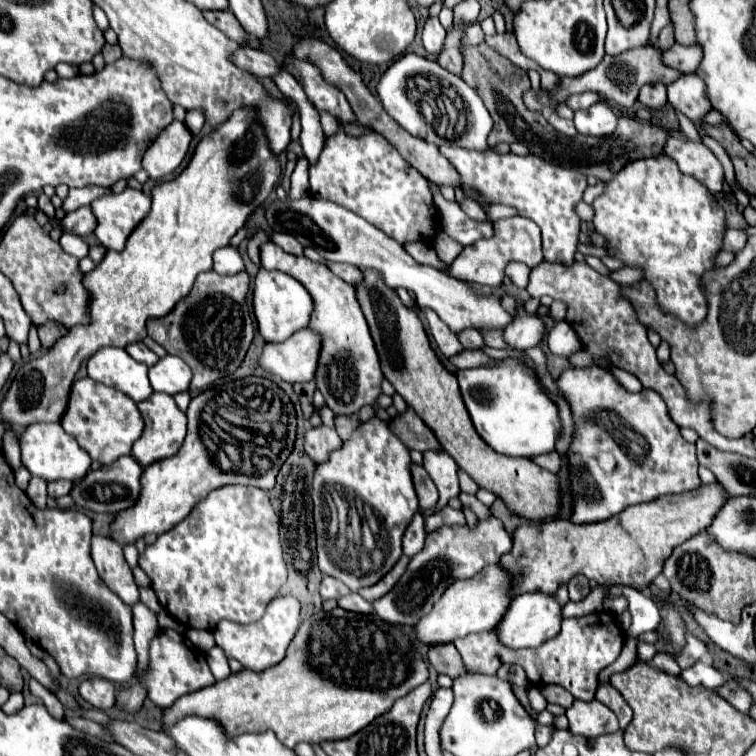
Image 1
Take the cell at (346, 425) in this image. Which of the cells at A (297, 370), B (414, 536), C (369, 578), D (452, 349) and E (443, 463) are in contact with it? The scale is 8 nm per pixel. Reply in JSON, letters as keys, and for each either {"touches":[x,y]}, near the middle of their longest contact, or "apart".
{"A":"apart","B":"apart","C":{"touches":[357,427]},"D":"apart","E":"apart"}

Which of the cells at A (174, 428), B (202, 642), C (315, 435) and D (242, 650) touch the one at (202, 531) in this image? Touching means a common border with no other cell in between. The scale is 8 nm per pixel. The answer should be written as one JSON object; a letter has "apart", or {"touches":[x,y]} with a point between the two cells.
{"A":"apart","B":{"touches":[200,629]},"C":"apart","D":{"touches":[248,622]}}

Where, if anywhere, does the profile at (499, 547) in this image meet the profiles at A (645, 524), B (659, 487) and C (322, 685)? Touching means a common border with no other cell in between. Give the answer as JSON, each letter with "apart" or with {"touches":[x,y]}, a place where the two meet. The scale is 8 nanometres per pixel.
{"A":{"touches":[509,549]},"B":"apart","C":{"touches":[386,620]}}

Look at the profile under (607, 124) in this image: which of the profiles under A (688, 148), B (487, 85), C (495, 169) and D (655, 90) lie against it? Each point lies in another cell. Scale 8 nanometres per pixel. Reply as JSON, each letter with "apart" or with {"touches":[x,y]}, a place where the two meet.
{"A":"apart","B":{"touches":[601,136]},"C":"apart","D":"apart"}

